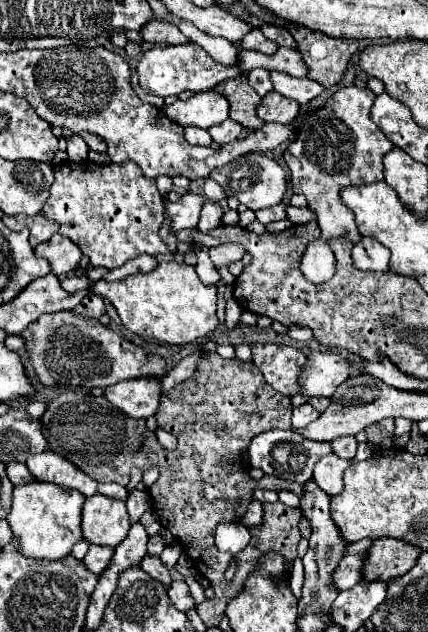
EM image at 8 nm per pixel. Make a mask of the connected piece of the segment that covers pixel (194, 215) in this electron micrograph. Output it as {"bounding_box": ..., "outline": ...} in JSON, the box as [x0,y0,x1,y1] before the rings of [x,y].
{"bounding_box":[165,191,207,233],"outline":[[[189,191],[177,203],[165,203],[165,213],[173,219],[173,233],[181,229],[195,229],[205,201],[207,199],[203,195]]]}

